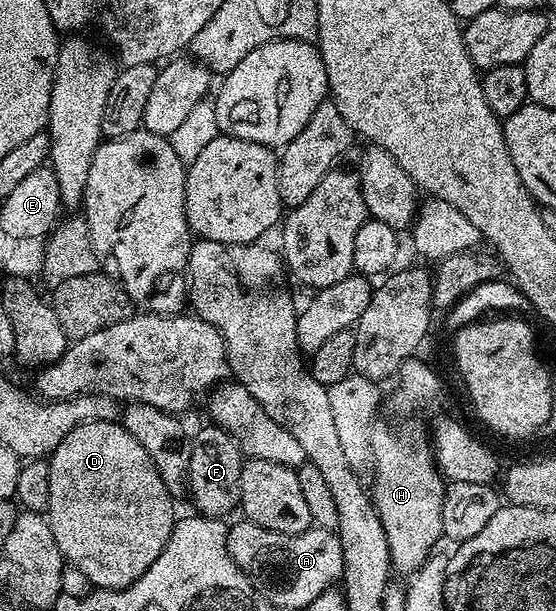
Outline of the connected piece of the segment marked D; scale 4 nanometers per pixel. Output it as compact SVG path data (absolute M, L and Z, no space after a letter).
M119 421L85 423L69 431L49 455L47 522L66 564L83 572L94 588L125 589L153 567L153 559L161 555L175 526L177 512L174 504L176 502L165 487L153 459Z

